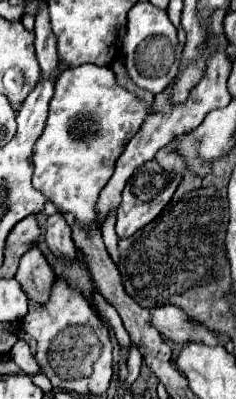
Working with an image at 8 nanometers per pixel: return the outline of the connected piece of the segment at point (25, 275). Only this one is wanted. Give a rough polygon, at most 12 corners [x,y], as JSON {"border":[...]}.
{"border":[[38,248],[20,258],[16,280],[46,302],[54,272]]}

